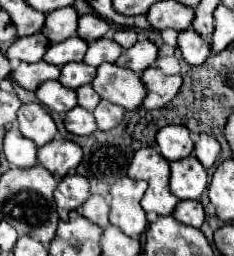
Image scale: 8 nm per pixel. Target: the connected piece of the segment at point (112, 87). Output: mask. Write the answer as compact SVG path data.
M103 63L97 69L97 77L91 85L101 99L121 105L127 111L139 109L145 99L145 83L141 81L139 73L115 63Z

